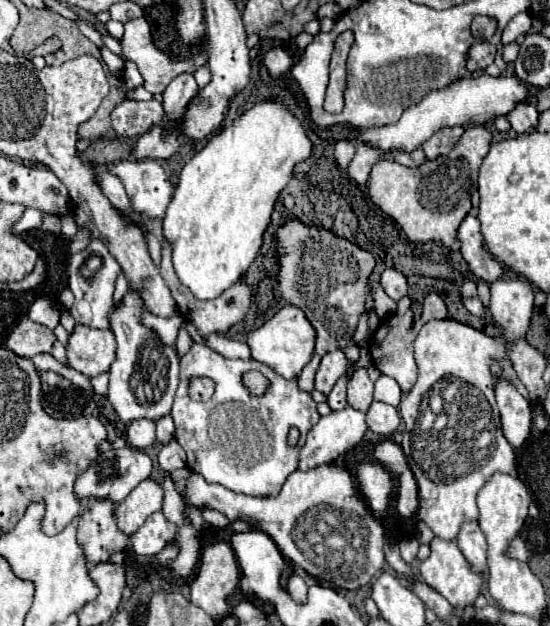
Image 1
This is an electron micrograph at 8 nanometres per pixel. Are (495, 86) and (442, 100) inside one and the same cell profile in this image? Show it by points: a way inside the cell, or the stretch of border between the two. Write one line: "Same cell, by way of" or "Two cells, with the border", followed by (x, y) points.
Same cell, by way of (466, 96)

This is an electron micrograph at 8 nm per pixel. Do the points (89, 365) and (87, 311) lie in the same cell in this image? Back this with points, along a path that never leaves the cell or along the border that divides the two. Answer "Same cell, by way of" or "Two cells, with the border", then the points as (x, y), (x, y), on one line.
Two cells, with the border (75, 324), (87, 325), (88, 327), (96, 329), (109, 328)

